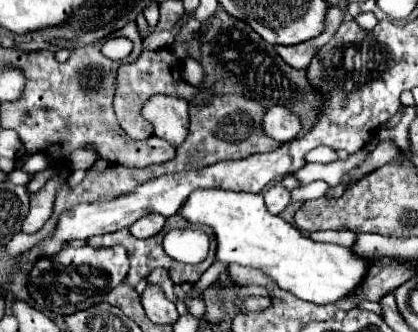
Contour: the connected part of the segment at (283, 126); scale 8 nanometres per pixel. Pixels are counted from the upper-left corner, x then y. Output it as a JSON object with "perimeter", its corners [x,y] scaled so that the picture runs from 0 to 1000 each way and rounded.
{"perimeter":[[[644,322],[629,352],[629,395],[672,431],[706,419],[720,389],[725,370],[715,346],[682,322]]]}

